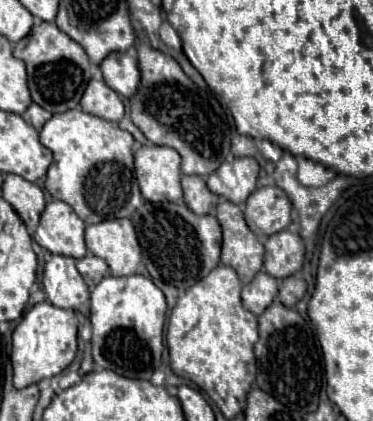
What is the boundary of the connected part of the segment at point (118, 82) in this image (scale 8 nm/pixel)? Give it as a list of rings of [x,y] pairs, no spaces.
[[[114,52],[100,64],[100,70],[104,74],[104,82],[118,94],[126,98],[136,94],[140,84],[140,68],[134,56],[128,52]]]

